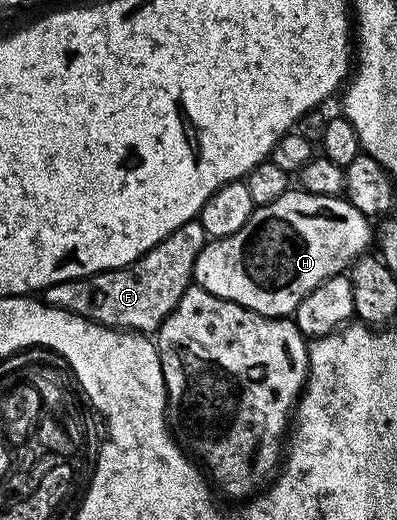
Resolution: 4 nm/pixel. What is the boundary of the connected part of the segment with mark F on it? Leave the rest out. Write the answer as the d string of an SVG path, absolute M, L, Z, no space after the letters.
M198 219L190 220L177 230L173 230L173 234L166 236L161 243L153 246L144 256L137 257L132 264L126 264L124 268L114 268L108 272L98 272L85 278L57 282L43 289L41 299L44 304L72 312L95 324L104 324L107 328L144 334L158 333L165 318L175 309L177 302L181 302L181 294L185 294L185 290L192 287L197 254L201 254L208 239L208 234L199 224Z

